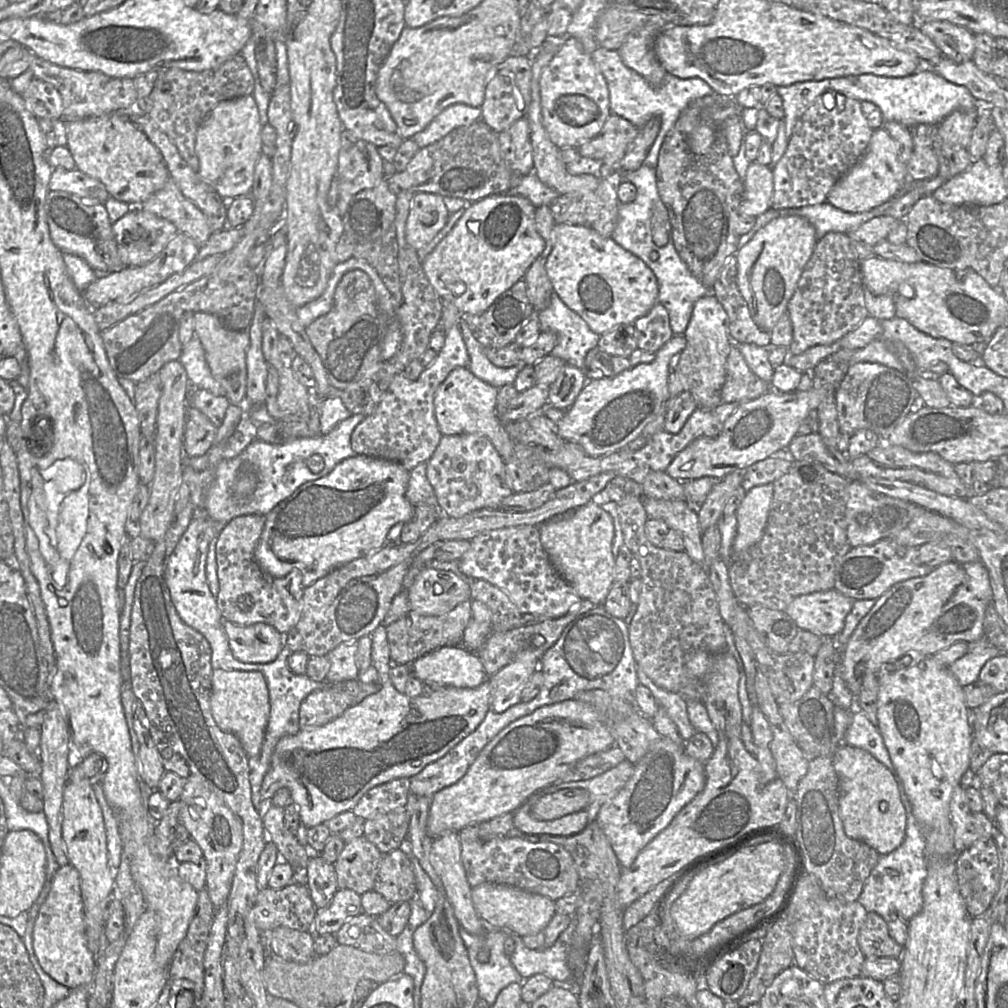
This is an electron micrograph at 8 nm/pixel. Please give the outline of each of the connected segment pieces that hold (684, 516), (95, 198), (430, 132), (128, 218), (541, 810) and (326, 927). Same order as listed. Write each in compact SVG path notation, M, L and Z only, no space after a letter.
M645 496L642 503L648 519L662 520L669 529L678 531L683 538L684 551L693 561L704 566L698 506L681 500L659 500Z
M54 168L48 187L50 191L65 191L90 203L104 204L110 198L105 186L100 181L76 168L73 170Z
M455 104L436 116L423 131L413 136L413 140L421 149L439 141L452 130L470 125L480 119L480 108Z
M132 207L112 224L117 251L125 267L143 266L152 261L178 233L168 220Z
M561 789L543 795L532 807L532 814L538 820L555 820L581 810L590 803L590 794L585 789Z
M338 889L326 907L316 910L313 933L335 934L348 919L361 912L361 895L353 890Z

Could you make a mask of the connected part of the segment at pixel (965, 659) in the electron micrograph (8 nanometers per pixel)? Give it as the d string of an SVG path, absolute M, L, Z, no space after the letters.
M990 644L980 652L967 652L948 666L949 671L964 687L979 680L979 674L984 664L1000 654L997 647Z

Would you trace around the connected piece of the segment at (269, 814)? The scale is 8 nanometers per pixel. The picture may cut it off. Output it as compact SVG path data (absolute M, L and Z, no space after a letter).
M273 804L268 808L268 811L263 816L263 825L268 835L268 839L271 840L278 848L280 858L289 863L294 872L296 870L307 869L307 864L311 856L315 856L318 853L312 852L307 843L307 831L305 825L300 821L300 825L296 831L296 834L290 832L284 823L284 808L277 807Z

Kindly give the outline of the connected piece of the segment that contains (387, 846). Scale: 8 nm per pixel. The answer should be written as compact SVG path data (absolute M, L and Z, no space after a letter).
M405 806L365 820L363 836L382 854L388 854L407 844L410 818Z

